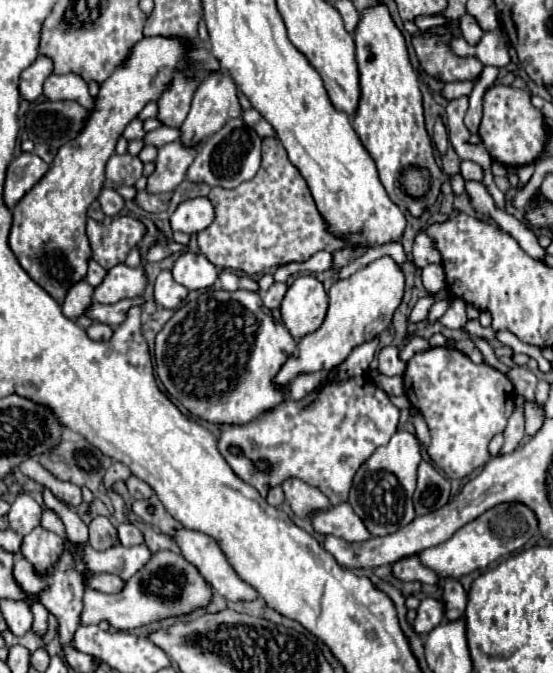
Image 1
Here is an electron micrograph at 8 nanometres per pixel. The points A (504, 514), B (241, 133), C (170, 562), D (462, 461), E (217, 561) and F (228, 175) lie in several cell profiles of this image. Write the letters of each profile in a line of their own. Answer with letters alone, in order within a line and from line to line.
A
B F
C
D
E

